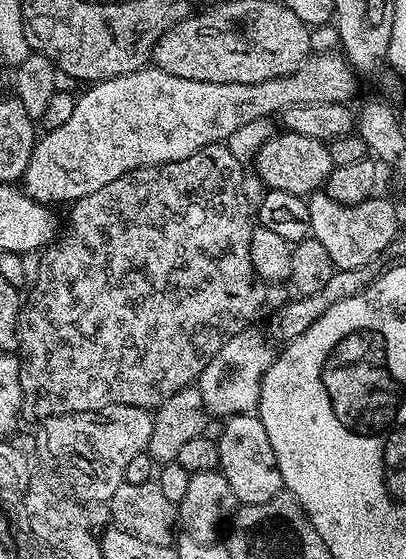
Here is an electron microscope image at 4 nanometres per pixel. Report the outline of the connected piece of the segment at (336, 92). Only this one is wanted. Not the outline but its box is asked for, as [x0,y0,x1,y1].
[23,51,359,205]

